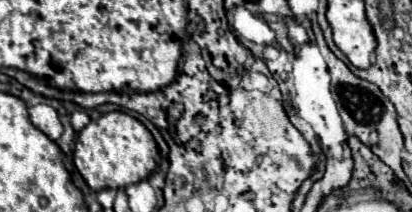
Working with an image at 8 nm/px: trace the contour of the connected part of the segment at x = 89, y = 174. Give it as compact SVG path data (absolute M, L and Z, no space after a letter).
M111 111L99 119L93 119L77 133L73 163L93 191L123 189L131 183L137 183L139 179L149 177L149 173L155 169L155 153L157 143L141 121L129 113Z

